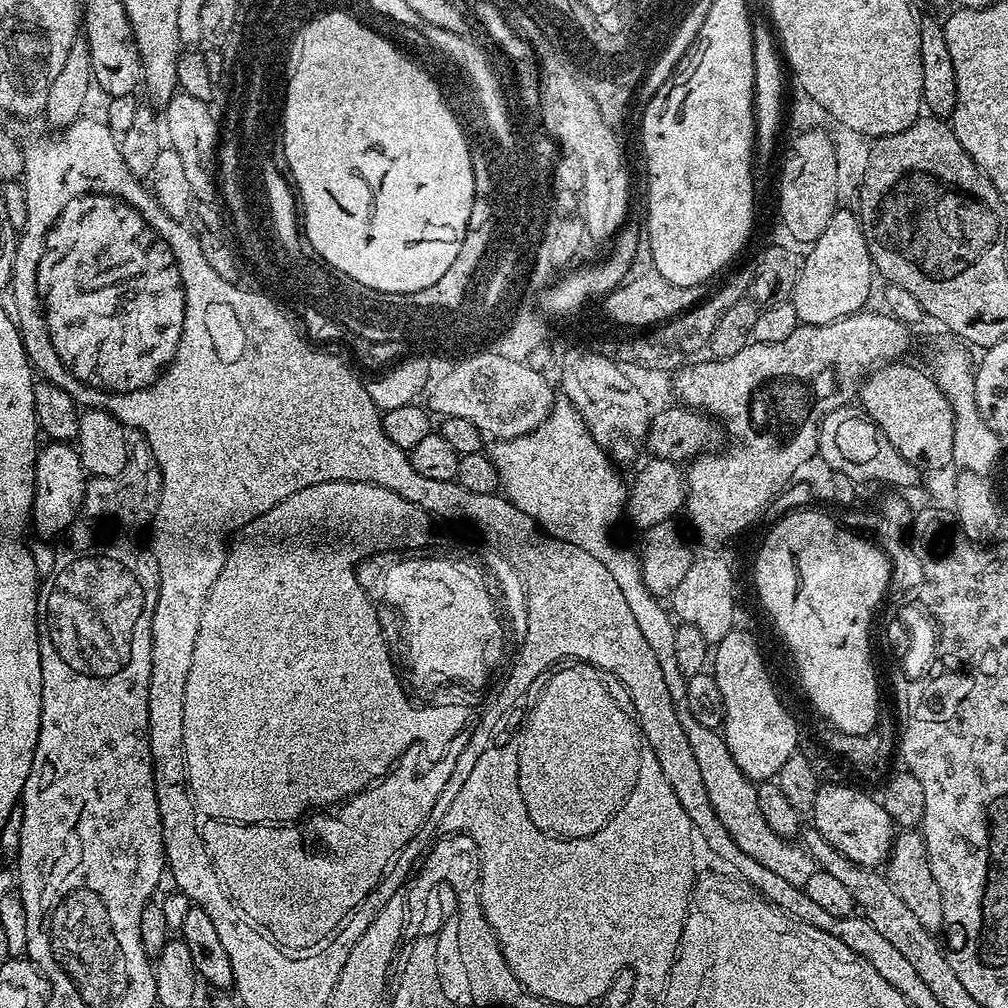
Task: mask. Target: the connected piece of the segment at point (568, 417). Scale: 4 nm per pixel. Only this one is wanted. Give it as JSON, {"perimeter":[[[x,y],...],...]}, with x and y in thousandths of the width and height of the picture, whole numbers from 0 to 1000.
{"perimeter":[[[563,395],[553,396],[545,413],[528,429],[489,440],[492,441],[486,445],[486,451],[502,495],[531,516],[545,532],[565,538],[581,546],[581,550],[589,550],[593,558],[605,565],[609,578],[617,584],[633,622],[637,624],[641,637],[645,637],[645,645],[649,645],[653,653],[653,661],[657,661],[657,673],[661,673],[673,716],[677,716],[676,723],[681,724],[685,744],[688,744],[688,752],[696,763],[700,788],[716,819],[724,823],[724,831],[728,831],[732,841],[744,847],[748,855],[780,871],[784,879],[799,882],[803,872],[811,865],[810,853],[799,840],[785,832],[778,832],[764,821],[752,800],[751,779],[743,774],[732,755],[726,751],[717,729],[709,722],[696,720],[685,704],[683,672],[669,653],[671,619],[668,608],[660,600],[659,604],[655,600],[658,598],[643,583],[635,564],[634,551],[628,545],[626,548],[618,544],[607,529],[615,512],[617,516],[621,508],[621,476],[611,469],[612,461],[607,453],[589,437],[581,419]]]}

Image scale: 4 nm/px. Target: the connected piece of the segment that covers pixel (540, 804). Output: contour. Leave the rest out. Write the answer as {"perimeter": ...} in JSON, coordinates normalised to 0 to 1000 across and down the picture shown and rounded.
{"perimeter":[[[571,657],[564,660],[562,663],[557,662],[553,664],[552,666],[554,667],[541,679],[518,722],[515,724],[513,730],[510,731],[510,737],[512,747],[514,748],[516,787],[518,788],[519,796],[522,797],[526,815],[529,815],[530,819],[538,823],[541,828],[549,828],[553,832],[572,833],[574,830],[583,830],[585,827],[591,826],[620,798],[621,792],[628,786],[629,777],[632,775],[639,744],[637,741],[637,730],[632,717],[611,696],[602,681],[595,675],[597,673],[594,666],[588,660],[578,657]]]}

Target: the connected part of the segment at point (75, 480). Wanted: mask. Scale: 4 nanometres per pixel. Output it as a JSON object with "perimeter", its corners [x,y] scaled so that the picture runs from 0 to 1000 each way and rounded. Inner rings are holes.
{"perimeter":[[[48,438],[37,447],[36,461],[34,462],[34,498],[32,499],[31,527],[37,528],[44,536],[55,537],[63,533],[63,529],[79,511],[79,503],[83,501],[83,485],[85,483],[85,469],[79,451],[74,443],[67,438]]]}

